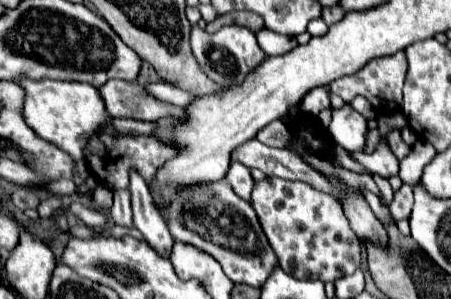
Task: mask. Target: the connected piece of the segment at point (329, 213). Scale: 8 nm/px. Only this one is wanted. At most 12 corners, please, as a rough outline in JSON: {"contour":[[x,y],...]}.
{"contour":[[267,177],[251,205],[281,269],[327,283],[359,267],[341,205]]}

